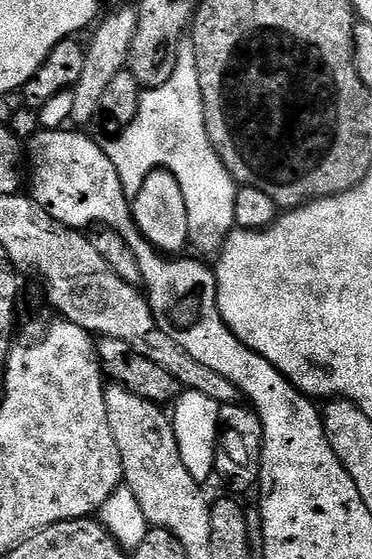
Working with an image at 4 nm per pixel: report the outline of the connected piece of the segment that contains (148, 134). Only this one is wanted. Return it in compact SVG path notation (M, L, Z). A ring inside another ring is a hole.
M181 44L176 54L174 75L162 83L162 87L150 89L140 94L140 110L132 122L123 126L117 141L103 142L110 163L122 179L122 187L131 199L142 187L146 175L155 169L169 169L182 187L186 199L188 216L188 240L197 254L219 254L224 241L232 232L234 219L234 199L238 181L235 181L233 170L224 165L223 156L212 146L213 134L208 127L204 114L202 87L198 82L196 51L191 44ZM184 81L190 81L184 89Z

